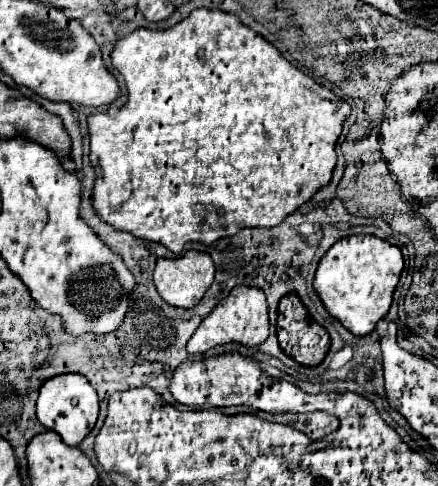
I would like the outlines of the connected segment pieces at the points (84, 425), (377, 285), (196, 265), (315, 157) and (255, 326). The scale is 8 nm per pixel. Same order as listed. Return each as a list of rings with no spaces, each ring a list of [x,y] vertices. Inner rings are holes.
[[[60,374],[46,380],[44,386],[40,388],[40,396],[36,402],[38,420],[48,430],[54,430],[56,434],[60,434],[60,438],[68,446],[78,446],[90,434],[90,430],[98,420],[98,412],[100,412],[98,394],[82,374]]]
[[[348,236],[338,240],[318,262],[314,290],[330,316],[354,336],[370,334],[392,304],[394,288],[404,268],[402,252],[376,236]]]
[[[188,250],[178,258],[158,258],[154,270],[154,284],[158,288],[158,294],[170,306],[178,306],[178,308],[196,306],[204,296],[204,292],[210,288],[212,280],[214,280],[214,262],[208,254],[198,250]]]
[[[198,8],[194,10],[186,20],[180,24],[166,28],[166,30],[148,30],[140,28],[132,34],[118,40],[116,48],[112,50],[112,64],[118,68],[118,72],[124,76],[128,86],[128,102],[124,108],[120,108],[114,116],[108,112],[98,112],[88,116],[88,128],[90,128],[90,156],[94,162],[98,162],[98,180],[94,186],[92,204],[98,212],[98,216],[112,224],[116,230],[130,232],[138,238],[160,242],[170,252],[180,254],[182,246],[186,242],[202,242],[212,244],[218,238],[234,236],[242,228],[254,228],[254,226],[276,226],[286,216],[290,216],[296,208],[300,208],[304,202],[308,202],[320,188],[328,186],[332,180],[332,172],[336,168],[336,142],[342,132],[342,126],[346,118],[350,116],[350,106],[340,96],[336,96],[330,88],[320,86],[310,76],[306,76],[302,70],[292,66],[266,38],[262,38],[252,28],[244,26],[238,16],[218,10],[218,8]],[[196,204],[200,204],[204,210],[200,214],[194,214]]]
[[[236,286],[212,314],[208,314],[198,330],[188,340],[188,352],[190,354],[202,354],[208,348],[220,346],[220,344],[242,344],[242,346],[260,346],[268,338],[268,304],[266,296],[260,288],[248,288],[248,286]]]

